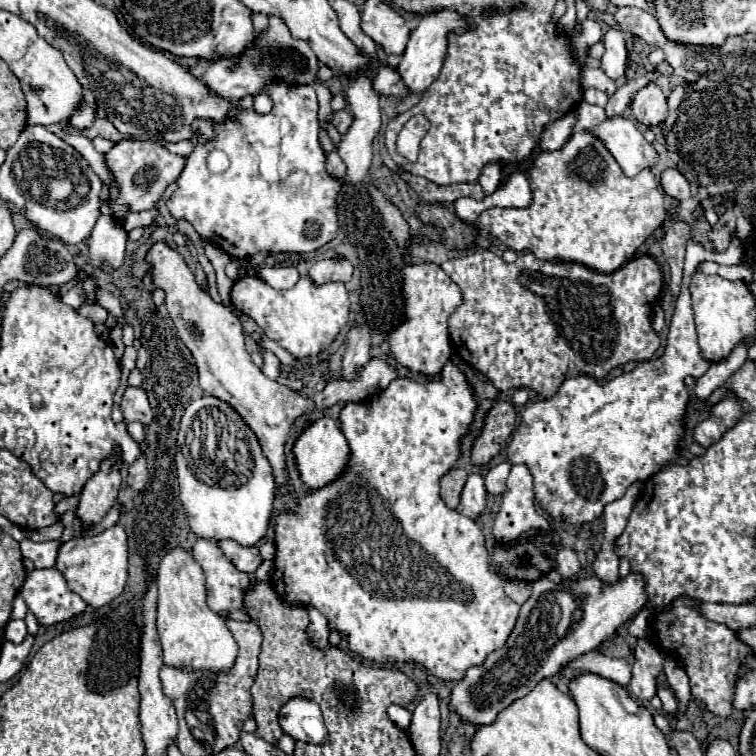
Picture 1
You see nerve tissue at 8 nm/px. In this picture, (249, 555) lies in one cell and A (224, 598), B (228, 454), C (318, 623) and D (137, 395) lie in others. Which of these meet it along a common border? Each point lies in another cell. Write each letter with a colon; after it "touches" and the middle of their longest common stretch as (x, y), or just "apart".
A: touches (232, 562)
B: touches (237, 543)
C: apart
D: apart

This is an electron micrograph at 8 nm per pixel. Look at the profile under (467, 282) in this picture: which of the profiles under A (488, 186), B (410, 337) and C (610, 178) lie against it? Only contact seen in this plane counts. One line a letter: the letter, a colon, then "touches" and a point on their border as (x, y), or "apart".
A: apart
B: touches (456, 306)
C: touches (577, 263)

